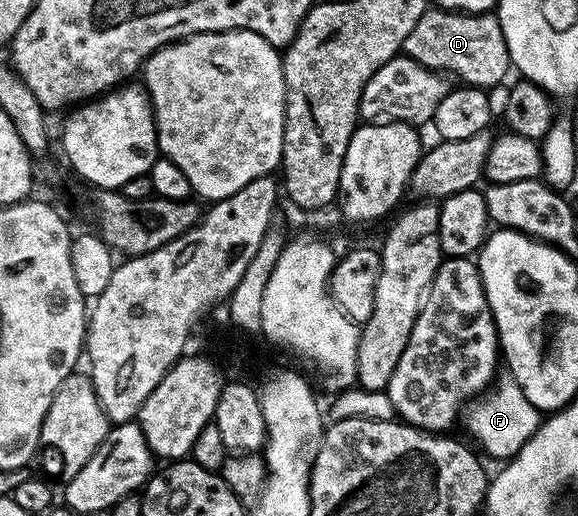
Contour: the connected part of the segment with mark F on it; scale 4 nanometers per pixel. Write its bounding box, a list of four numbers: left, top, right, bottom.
[463,374,543,462]

